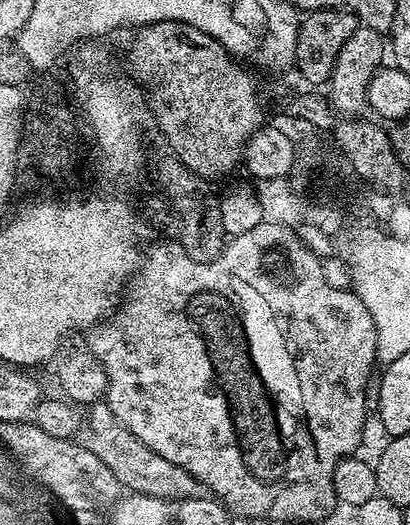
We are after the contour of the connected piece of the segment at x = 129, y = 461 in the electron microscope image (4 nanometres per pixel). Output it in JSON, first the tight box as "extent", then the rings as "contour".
{"extent":[79,402,205,502],"contour":[[[105,402],[96,403],[90,410],[92,412],[88,413],[80,431],[79,442],[107,464],[124,489],[170,502],[182,502],[204,495],[205,488],[191,473],[159,456],[148,445],[142,444],[137,436],[133,436],[121,424]]]}

